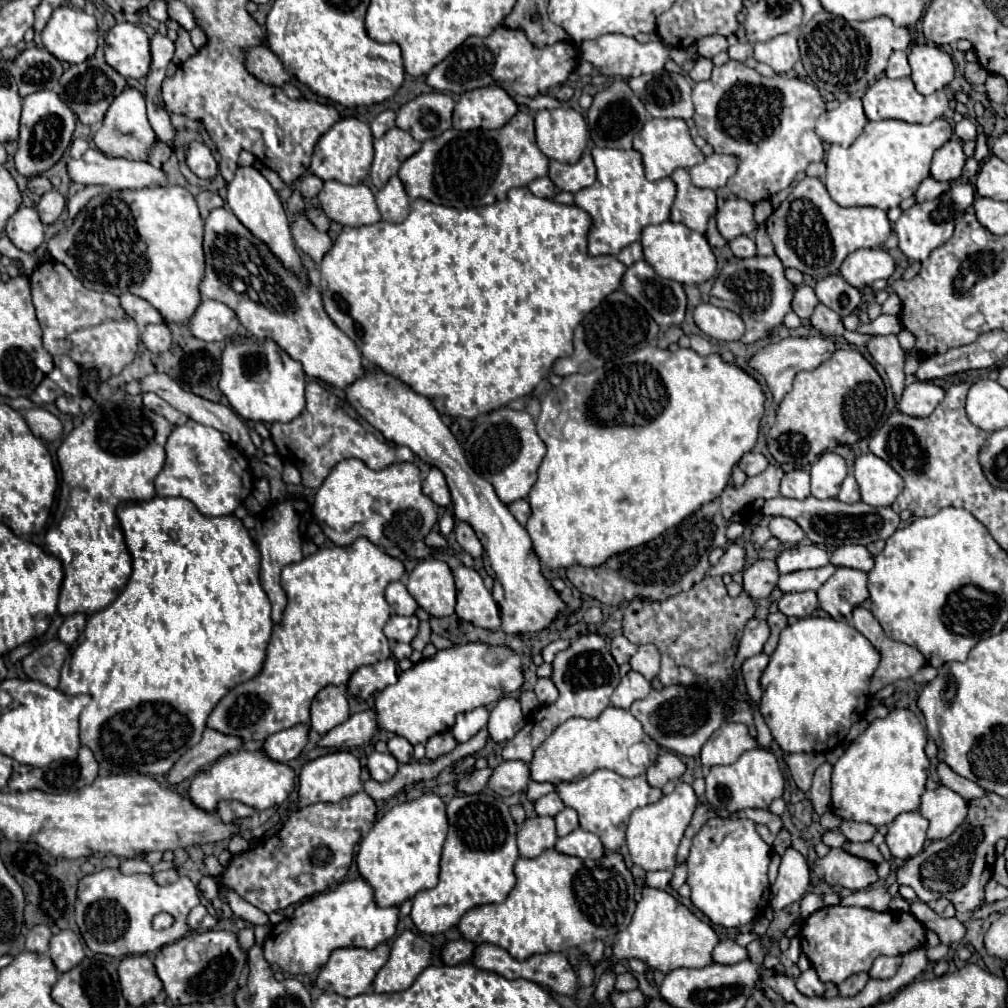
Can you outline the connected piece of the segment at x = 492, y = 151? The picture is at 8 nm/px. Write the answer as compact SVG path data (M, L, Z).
M517 112L511 118L511 122L499 130L459 132L451 128L451 130L445 130L439 138L431 138L423 142L421 150L403 162L399 170L399 178L411 200L425 198L433 204L443 204L453 208L475 208L475 206L493 204L495 200L503 200L511 188L527 186L535 178L547 176L547 172L549 172L549 158L535 144L533 116L525 112Z

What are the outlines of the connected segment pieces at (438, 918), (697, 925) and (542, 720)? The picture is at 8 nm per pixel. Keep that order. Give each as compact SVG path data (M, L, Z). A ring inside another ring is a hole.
M483 790L479 794L457 794L451 798L447 804L447 820L449 820L449 832L447 840L443 846L443 856L441 856L441 874L439 874L439 884L431 890L421 890L413 896L413 910L411 918L417 926L419 932L423 934L441 934L455 926L461 916L481 904L495 904L503 902L511 888L515 886L515 874L513 874L513 864L519 858L517 852L517 826L513 816L509 814L509 806L489 790Z
M643 888L643 898L637 902L631 924L611 940L613 954L609 964L639 958L649 968L661 970L663 974L677 968L703 968L711 964L711 950L717 946L717 942L719 936L713 932L713 928L687 910L675 896L663 890Z
M599 634L579 636L567 650L555 656L551 666L551 680L559 690L559 698L551 706L541 706L539 710L535 710L535 714L529 716L527 724L519 730L519 734L515 734L515 738L505 744L503 760L521 760L529 764L535 746L539 746L539 742L543 742L543 738L547 738L559 724L573 716L597 718L609 706L609 698L619 684L619 666Z

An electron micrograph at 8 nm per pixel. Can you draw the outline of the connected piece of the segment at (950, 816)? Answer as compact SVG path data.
M945 786L925 790L921 796L919 812L929 820L927 838L931 842L943 840L953 834L967 816L967 802Z

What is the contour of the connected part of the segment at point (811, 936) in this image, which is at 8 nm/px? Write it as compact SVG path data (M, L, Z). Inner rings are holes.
M837 904L837 906L825 906L825 908L817 910L815 914L811 914L807 920L803 920L799 940L801 940L801 950L807 954L819 980L839 984L857 972L867 972L871 968L871 962L881 954L883 956L899 956L899 954L911 952L915 948L923 948L927 944L925 932L927 932L927 928L911 912L877 912L871 908Z

